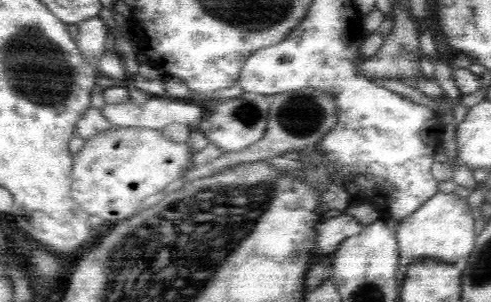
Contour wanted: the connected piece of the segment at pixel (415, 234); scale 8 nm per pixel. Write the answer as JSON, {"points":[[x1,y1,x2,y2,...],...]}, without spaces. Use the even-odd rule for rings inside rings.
{"points":[[437,191,428,198,415,212,405,217,397,230,397,281,403,282,406,270,410,262,429,257,437,261,454,263,459,258,465,258,475,248,475,218,471,214,471,207,465,201,465,197,459,197,453,193]]}

